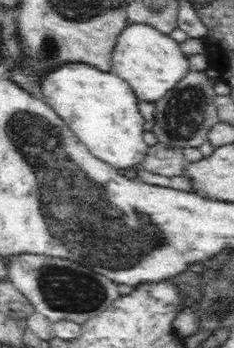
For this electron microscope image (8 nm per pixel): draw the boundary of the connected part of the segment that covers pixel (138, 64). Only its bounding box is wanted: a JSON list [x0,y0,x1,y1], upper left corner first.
[110,25,190,103]

